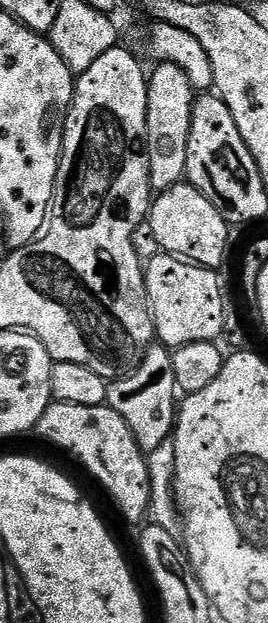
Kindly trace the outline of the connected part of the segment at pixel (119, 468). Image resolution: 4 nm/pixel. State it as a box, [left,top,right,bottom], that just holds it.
[34,401,150,522]

